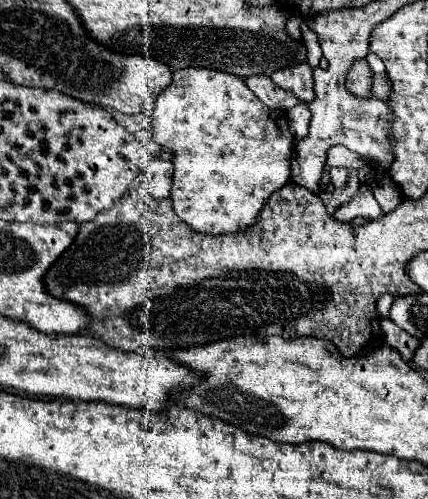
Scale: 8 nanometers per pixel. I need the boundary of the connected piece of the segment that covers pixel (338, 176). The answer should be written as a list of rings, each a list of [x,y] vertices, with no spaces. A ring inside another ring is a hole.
[[[331,168],[329,170],[329,176],[331,176],[331,182],[333,182],[335,188],[343,188],[347,184],[349,170],[347,168]]]

